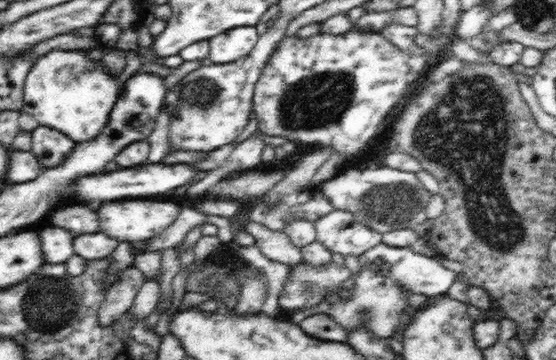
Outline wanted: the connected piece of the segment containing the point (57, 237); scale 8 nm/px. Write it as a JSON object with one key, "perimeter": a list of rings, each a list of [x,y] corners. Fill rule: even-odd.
{"perimeter":[[[48,227],[40,231],[40,243],[44,251],[44,259],[49,264],[65,264],[75,253],[72,251],[72,235],[66,229]]]}

